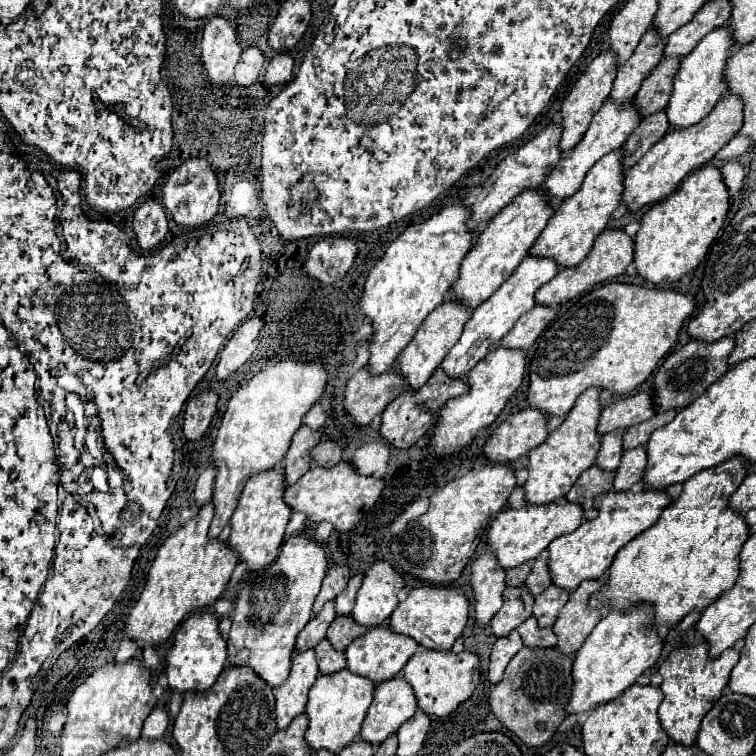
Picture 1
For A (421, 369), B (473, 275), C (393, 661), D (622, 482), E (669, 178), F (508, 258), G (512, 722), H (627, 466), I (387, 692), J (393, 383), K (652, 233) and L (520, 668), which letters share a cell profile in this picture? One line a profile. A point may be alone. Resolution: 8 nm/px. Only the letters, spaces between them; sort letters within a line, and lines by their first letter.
A
B F
C
D H
E
G L
I
J
K

